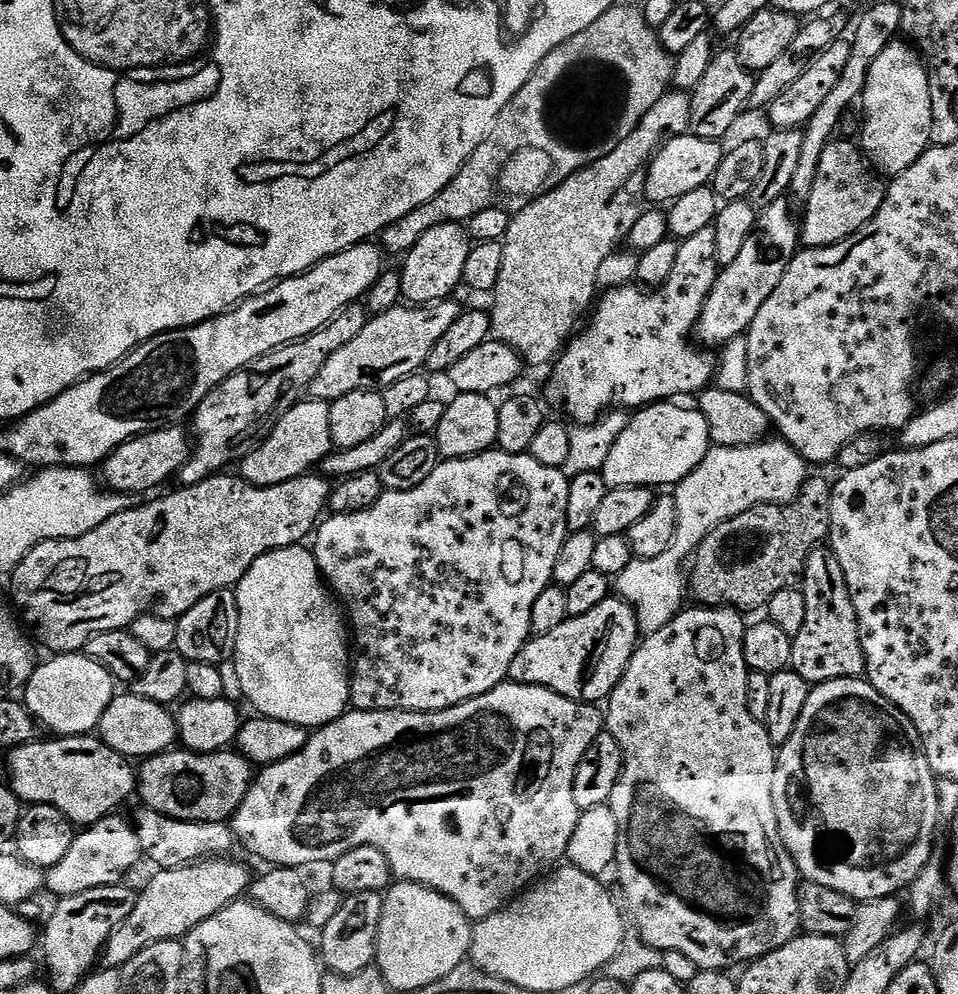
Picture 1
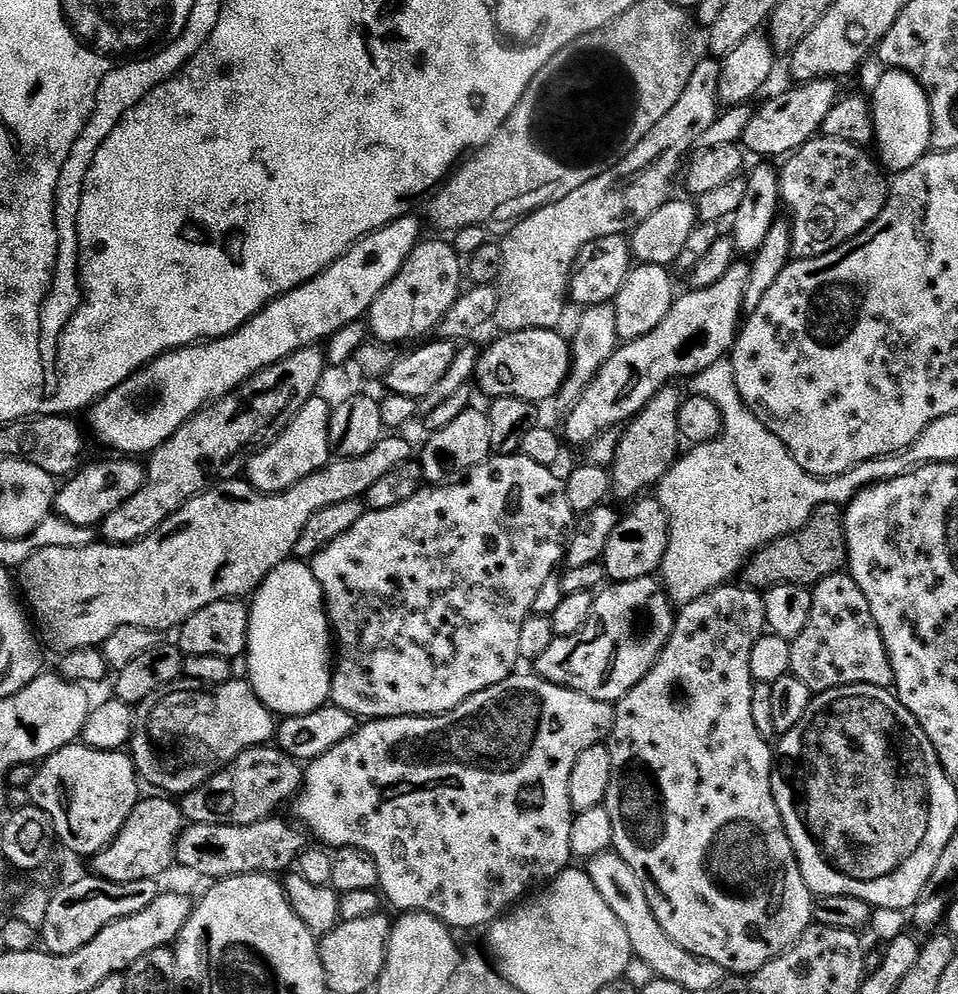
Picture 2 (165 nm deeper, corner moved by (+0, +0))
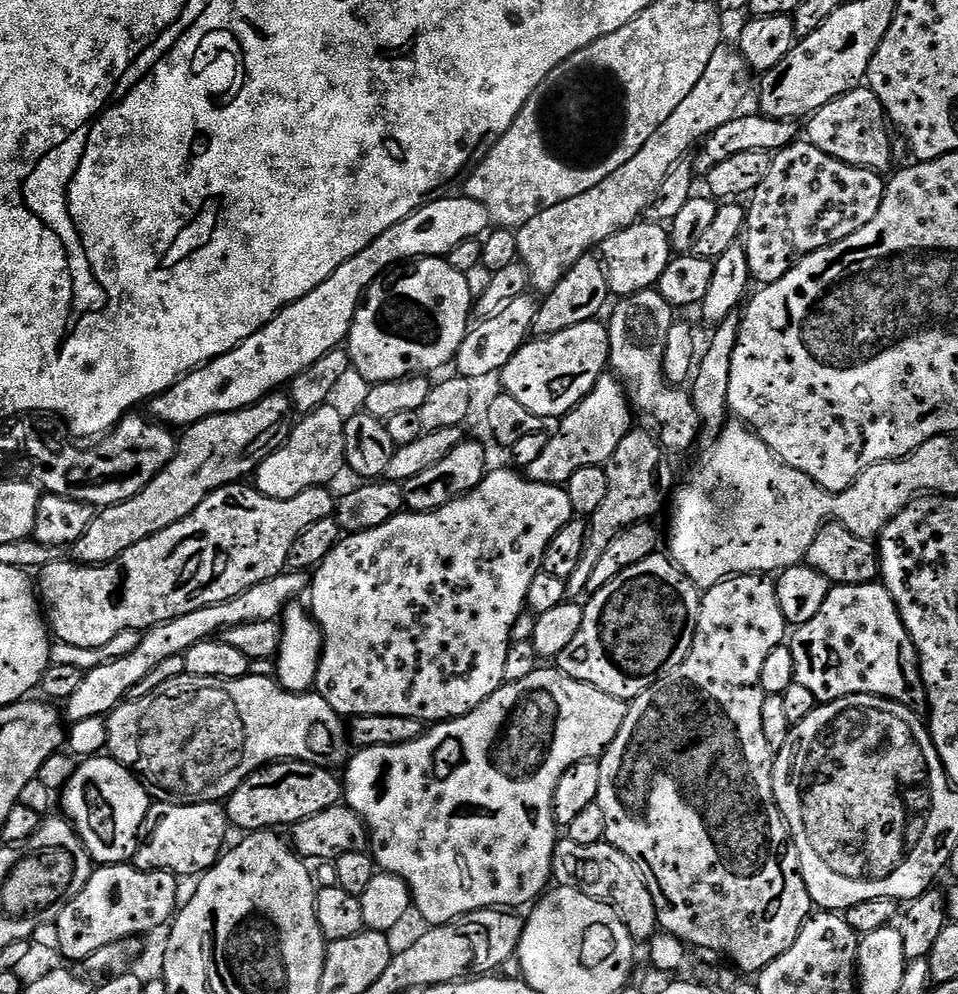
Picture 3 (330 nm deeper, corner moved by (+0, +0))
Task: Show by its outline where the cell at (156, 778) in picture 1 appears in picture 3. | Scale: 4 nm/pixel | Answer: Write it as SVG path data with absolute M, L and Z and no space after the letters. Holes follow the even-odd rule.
M278 760L274 764L267 764L265 768L260 768L254 774L250 774L250 778L246 778L242 782L242 786L238 786L238 790L229 794L226 801L228 822L233 829L241 828L241 833L244 834L280 830L283 824L291 826L314 814L322 814L322 810L341 803L343 794L344 785L341 777L335 771L301 760Z

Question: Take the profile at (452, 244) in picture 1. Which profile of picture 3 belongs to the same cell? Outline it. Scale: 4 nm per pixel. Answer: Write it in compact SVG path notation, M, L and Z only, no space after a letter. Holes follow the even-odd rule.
M421 256L405 263L400 270L385 288L385 281L378 279L365 290L348 332L346 351L351 367L355 371L357 368L369 385L404 380L417 374L433 374L447 364L449 367L455 361L458 346L462 346L474 316L474 298L470 294L467 275L454 270L447 258Z

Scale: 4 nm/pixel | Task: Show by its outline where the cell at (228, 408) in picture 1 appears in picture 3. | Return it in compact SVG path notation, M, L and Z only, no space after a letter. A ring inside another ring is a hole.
M277 390L237 412L214 414L188 425L179 437L174 458L146 490L93 515L82 538L71 545L71 559L78 564L108 564L126 554L130 546L138 546L138 542L174 526L174 522L182 522L212 492L251 477L266 457L288 441L297 423L298 413L292 407L291 395Z

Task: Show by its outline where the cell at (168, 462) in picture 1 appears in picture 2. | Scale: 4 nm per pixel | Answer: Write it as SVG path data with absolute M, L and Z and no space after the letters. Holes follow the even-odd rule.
M112 458L116 460L100 460L97 464L85 463L80 471L67 477L59 485L56 502L54 505L55 515L60 519L70 522L74 526L83 528L96 528L122 502L134 498L138 490L144 485L145 465L140 464L136 458Z

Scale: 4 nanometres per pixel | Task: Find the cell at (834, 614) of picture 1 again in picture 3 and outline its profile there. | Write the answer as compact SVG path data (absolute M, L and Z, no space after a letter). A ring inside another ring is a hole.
M883 583L837 584L829 587L826 602L822 602L818 614L791 633L790 647L794 654L795 683L806 686L806 690L814 694L817 704L829 704L854 694L870 694L893 700L913 710L929 707L924 676L920 672L920 657L898 614L894 598L890 598L890 590L886 590Z

